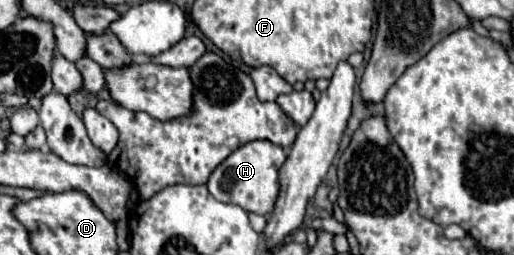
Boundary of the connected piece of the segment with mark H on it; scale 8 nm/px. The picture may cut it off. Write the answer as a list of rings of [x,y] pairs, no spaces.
[[[251,141],[241,145],[241,149],[233,151],[209,177],[207,189],[221,203],[233,203],[243,207],[245,211],[253,211],[257,215],[269,215],[273,211],[275,197],[279,193],[277,171],[287,159],[285,151],[271,141]]]

